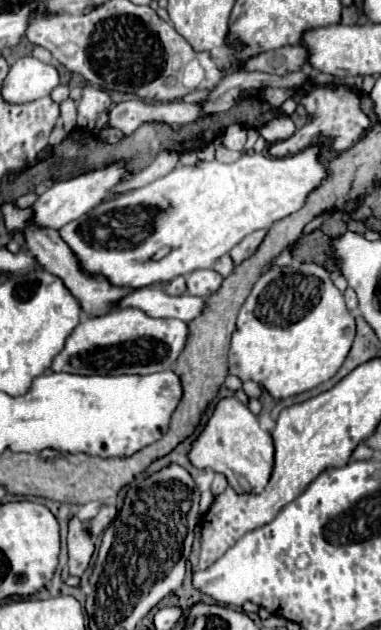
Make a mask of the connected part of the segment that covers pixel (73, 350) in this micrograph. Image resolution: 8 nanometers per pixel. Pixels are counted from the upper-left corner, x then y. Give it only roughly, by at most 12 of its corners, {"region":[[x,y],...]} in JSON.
{"region":[[117,308],[83,320],[51,370],[153,374],[189,326]]}

